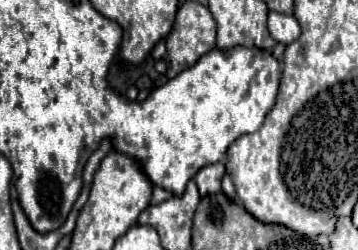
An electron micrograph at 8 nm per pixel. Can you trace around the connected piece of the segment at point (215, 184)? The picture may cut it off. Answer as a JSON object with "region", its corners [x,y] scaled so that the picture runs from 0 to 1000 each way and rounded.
{"region":[[[603,648],[603,656],[581,656],[570,672],[559,672],[542,704],[559,776],[592,776],[615,760],[615,720],[626,696],[626,656]]]}

